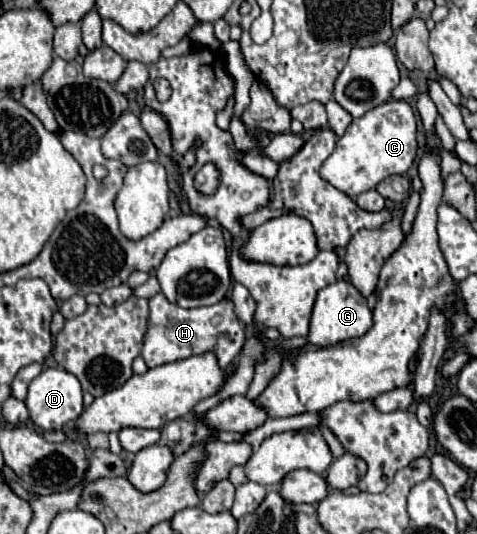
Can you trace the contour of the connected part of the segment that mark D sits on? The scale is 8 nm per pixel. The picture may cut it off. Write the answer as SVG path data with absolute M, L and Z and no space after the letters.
M44 368L40 376L36 376L28 384L26 408L30 412L30 420L42 430L60 430L64 424L76 420L82 414L82 388L74 374L66 372L64 368Z

